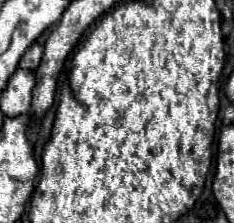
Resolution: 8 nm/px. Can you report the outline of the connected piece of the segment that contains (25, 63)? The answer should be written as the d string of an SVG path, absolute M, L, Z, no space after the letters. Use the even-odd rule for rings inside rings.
M33 44L21 58L19 62L19 68L21 70L35 70L39 66L39 60L41 60L41 54L43 54L43 48L39 44Z

